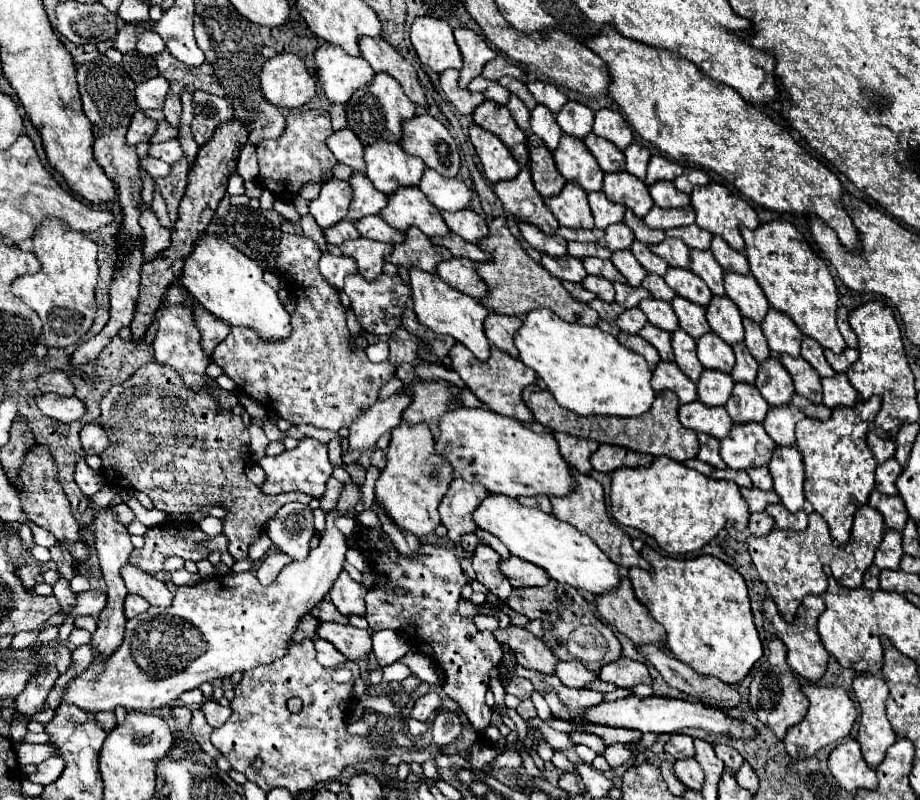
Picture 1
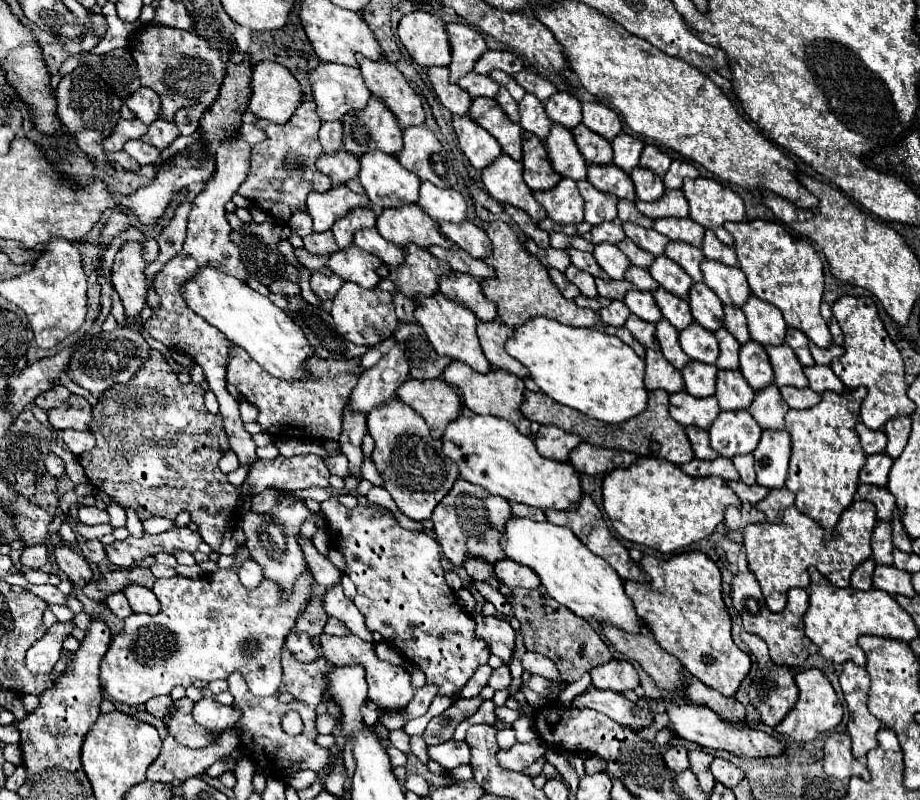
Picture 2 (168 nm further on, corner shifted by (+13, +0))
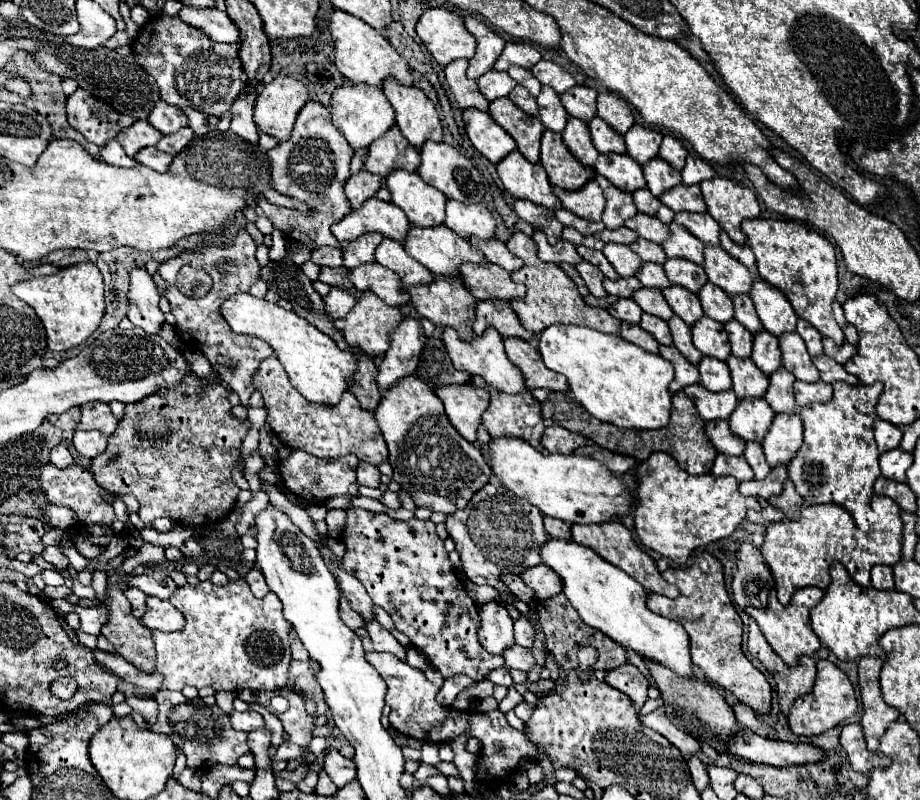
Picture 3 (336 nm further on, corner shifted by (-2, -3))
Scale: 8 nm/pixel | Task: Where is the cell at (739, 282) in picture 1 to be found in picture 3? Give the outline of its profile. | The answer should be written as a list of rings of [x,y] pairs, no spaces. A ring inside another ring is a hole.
[[[706,246],[704,248],[704,270],[712,284],[720,286],[726,294],[736,296],[742,292],[750,292],[752,274],[746,266],[736,262],[724,248]]]

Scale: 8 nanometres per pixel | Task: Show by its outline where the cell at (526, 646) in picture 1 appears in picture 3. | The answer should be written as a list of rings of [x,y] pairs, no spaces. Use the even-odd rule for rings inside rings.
[[[494,600],[480,604],[478,614],[480,614],[478,640],[488,652],[502,654],[504,648],[514,644],[512,618],[508,616],[508,610],[504,604]]]

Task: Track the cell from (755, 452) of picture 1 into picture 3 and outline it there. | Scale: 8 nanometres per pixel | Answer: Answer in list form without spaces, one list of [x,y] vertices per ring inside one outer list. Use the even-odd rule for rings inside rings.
[[[760,398],[760,400],[740,400],[728,422],[732,434],[740,436],[742,440],[762,442],[772,420],[774,412],[770,404],[764,398]]]

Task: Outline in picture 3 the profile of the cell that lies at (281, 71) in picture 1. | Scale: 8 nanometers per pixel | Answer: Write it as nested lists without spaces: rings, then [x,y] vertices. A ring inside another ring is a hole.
[[[276,76],[256,98],[254,122],[258,130],[278,140],[288,140],[308,96],[308,88],[302,82],[290,76]]]

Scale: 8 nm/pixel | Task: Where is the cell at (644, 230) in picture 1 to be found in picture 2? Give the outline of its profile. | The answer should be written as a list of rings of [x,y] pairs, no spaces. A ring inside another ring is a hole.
[[[621,199],[619,205],[617,205],[617,209],[619,209],[619,221],[621,221],[621,223],[635,223],[635,225],[641,225],[641,227],[645,227],[645,229],[651,229],[651,227],[653,227],[653,219],[643,217],[643,215],[637,211],[637,207],[635,207],[633,201]]]

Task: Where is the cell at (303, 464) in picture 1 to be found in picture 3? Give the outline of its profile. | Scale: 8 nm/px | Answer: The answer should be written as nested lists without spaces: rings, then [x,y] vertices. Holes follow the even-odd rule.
[[[292,450],[286,460],[280,462],[278,472],[284,482],[284,486],[304,498],[308,504],[314,502],[324,502],[326,498],[334,496],[360,496],[358,494],[358,482],[356,482],[356,468],[358,468],[358,458],[354,454],[348,454],[344,458],[316,458],[308,452],[302,450]]]

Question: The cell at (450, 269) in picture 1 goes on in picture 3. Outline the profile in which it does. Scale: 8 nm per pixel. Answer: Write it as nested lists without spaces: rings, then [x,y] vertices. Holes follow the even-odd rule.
[[[484,300],[476,304],[474,318],[474,334],[482,336],[488,326],[494,326],[502,338],[516,336],[520,340],[532,340],[534,334],[522,328],[516,312],[504,300]]]

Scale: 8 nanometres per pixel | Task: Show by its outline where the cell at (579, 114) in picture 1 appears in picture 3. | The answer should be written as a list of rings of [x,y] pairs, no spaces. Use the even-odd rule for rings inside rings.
[[[574,86],[568,92],[564,92],[560,98],[570,116],[580,118],[584,122],[596,116],[596,90],[588,86]]]

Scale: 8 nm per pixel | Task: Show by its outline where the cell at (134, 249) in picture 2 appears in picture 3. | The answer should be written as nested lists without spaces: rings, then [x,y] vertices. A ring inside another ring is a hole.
[[[134,268],[130,272],[128,300],[128,320],[148,334],[158,334],[164,324],[164,314],[158,308],[160,296],[156,284],[144,268]]]

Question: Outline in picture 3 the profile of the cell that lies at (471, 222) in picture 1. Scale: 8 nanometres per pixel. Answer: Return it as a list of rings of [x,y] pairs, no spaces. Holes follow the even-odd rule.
[[[472,238],[470,244],[476,246],[476,248],[480,248],[480,250],[484,252],[484,256],[486,256],[488,262],[494,262],[494,264],[502,266],[502,268],[508,270],[508,272],[516,272],[518,268],[524,266],[524,260],[512,256],[512,252],[506,248],[504,242],[498,242],[498,240],[488,240],[488,242],[486,242],[486,240]]]

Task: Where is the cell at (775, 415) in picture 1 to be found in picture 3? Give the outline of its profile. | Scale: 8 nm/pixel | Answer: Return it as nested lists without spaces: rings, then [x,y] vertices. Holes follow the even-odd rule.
[[[784,366],[778,368],[776,374],[770,376],[770,386],[768,386],[768,392],[764,394],[764,398],[766,398],[766,402],[772,406],[772,410],[776,414],[798,412],[794,392],[792,392],[794,380],[796,378]]]

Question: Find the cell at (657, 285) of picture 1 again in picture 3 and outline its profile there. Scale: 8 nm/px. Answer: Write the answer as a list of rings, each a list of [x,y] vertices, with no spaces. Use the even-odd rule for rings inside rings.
[[[646,262],[642,264],[642,268],[636,272],[636,278],[642,282],[642,286],[646,288],[666,288],[670,286],[668,278],[666,278],[666,272],[660,264],[652,264],[652,262]]]

